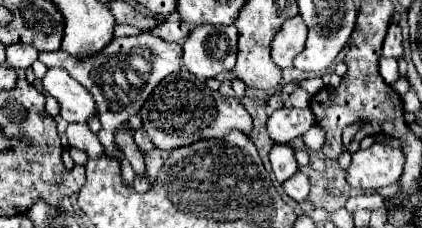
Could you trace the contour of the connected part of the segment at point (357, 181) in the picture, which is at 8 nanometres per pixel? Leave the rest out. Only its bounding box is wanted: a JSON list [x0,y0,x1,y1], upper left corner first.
[346,142,404,190]

